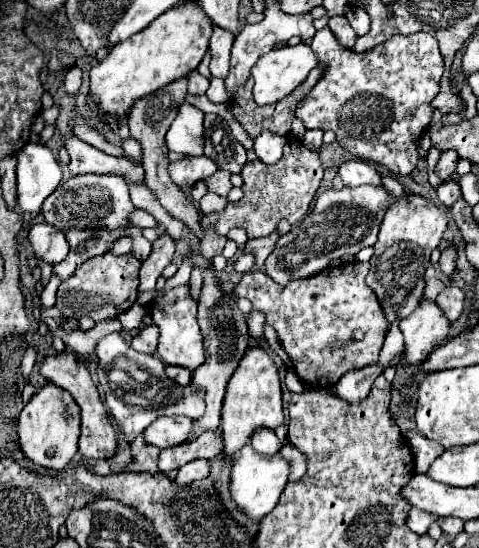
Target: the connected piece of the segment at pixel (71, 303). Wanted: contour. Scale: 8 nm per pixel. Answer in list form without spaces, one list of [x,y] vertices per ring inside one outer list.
[[[103,254],[87,260],[75,274],[61,282],[57,290],[57,308],[63,316],[83,318],[89,316],[95,322],[117,318],[121,312],[129,310],[137,300],[137,286],[139,286],[139,268],[141,262],[133,254]]]

